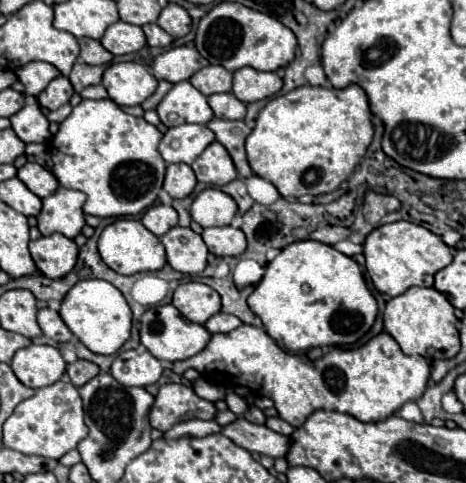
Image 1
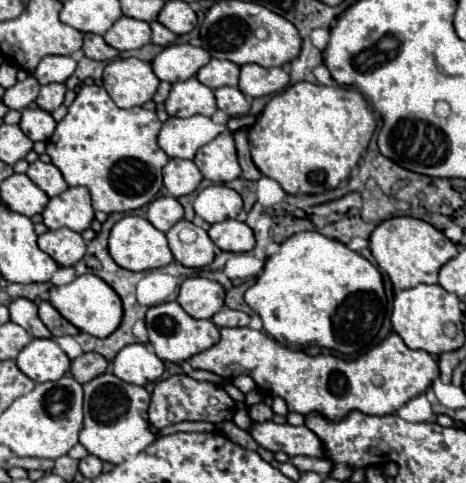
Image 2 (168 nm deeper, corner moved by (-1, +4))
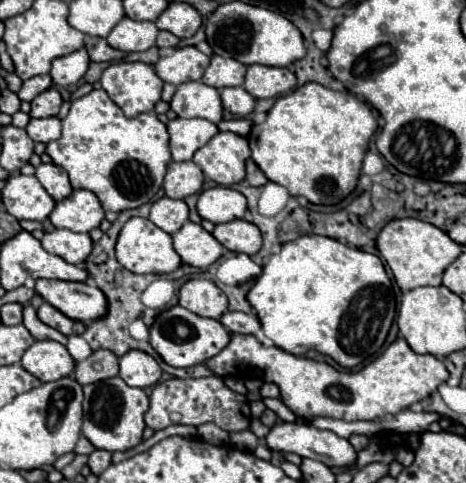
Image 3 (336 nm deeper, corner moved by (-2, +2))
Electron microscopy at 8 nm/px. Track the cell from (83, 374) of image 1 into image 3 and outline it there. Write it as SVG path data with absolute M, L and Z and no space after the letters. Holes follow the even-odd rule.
M98 349L88 359L76 363L76 381L80 385L96 383L118 375L118 357L112 351Z

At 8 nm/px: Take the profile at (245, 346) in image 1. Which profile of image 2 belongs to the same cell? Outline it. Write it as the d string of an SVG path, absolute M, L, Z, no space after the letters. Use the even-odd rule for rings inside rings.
M223 327L221 341L211 349L193 355L187 363L193 369L213 371L225 379L249 375L263 393L283 397L289 411L301 415L319 413L331 423L345 419L351 411L393 415L409 399L425 393L433 379L439 377L437 361L427 351L411 351L397 333L391 333L365 355L345 361L333 355L313 357L303 350L289 349L279 345L265 331L255 331L251 327Z

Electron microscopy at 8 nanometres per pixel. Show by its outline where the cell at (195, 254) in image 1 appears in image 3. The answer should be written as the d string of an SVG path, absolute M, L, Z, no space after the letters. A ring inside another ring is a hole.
M186 221L172 239L182 263L198 269L210 267L222 255L222 245L202 225L192 221Z

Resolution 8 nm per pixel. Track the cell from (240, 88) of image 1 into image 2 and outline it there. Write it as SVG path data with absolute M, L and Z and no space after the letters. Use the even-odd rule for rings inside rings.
M247 63L241 67L239 89L247 97L263 97L279 93L289 85L289 75L281 67L261 67L255 63Z

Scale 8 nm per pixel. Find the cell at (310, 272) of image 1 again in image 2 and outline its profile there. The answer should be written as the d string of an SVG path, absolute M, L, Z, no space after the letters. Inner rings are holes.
M317 231L295 233L287 241L281 243L281 251L271 255L265 261L263 273L245 291L245 303L259 313L263 321L263 329L279 343L295 343L295 345L319 345L343 355L363 353L371 347L377 337L385 313L387 313L387 297L383 287L383 277L379 269L367 261L363 255L351 251L341 241L329 239Z

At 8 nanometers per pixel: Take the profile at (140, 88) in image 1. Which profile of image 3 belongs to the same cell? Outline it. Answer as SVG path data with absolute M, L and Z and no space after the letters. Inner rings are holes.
M114 63L100 79L102 89L124 111L126 117L152 111L160 101L164 81L146 63Z

